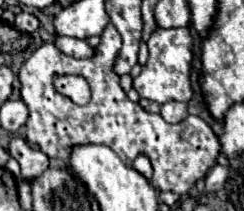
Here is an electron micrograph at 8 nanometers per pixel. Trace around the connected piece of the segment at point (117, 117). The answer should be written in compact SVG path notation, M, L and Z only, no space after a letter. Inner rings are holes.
M108 25L102 33L102 43L96 47L96 55L90 59L72 59L64 55L54 43L40 45L20 69L20 95L30 109L26 123L26 139L38 145L50 159L68 161L70 151L78 145L106 145L110 147L126 165L138 155L146 155L154 167L152 185L158 191L172 191L186 195L206 173L216 165L218 159L218 137L210 125L188 115L184 121L172 125L160 115L144 111L138 103L132 103L120 87L120 77L114 71L114 63L122 49L122 37L114 25ZM54 73L74 73L84 75L92 89L92 99L88 105L76 105L68 97L56 93L52 87Z

